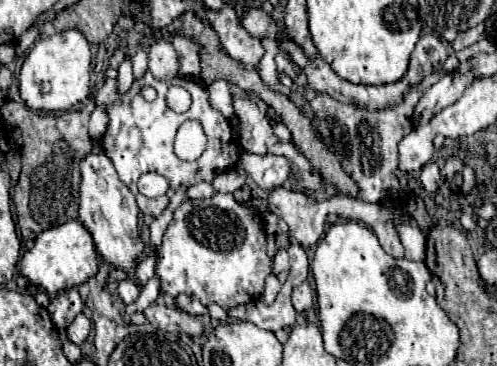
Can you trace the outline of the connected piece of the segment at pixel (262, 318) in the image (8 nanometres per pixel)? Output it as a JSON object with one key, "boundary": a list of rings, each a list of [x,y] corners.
{"boundary":[[[287,280],[271,306],[247,302],[247,304],[229,308],[227,310],[229,318],[235,318],[235,320],[245,318],[247,322],[253,322],[255,326],[259,326],[263,330],[271,330],[271,332],[275,332],[279,328],[289,328],[295,324],[295,316],[297,316],[295,308],[291,306],[291,288],[293,288],[293,284]]]}

